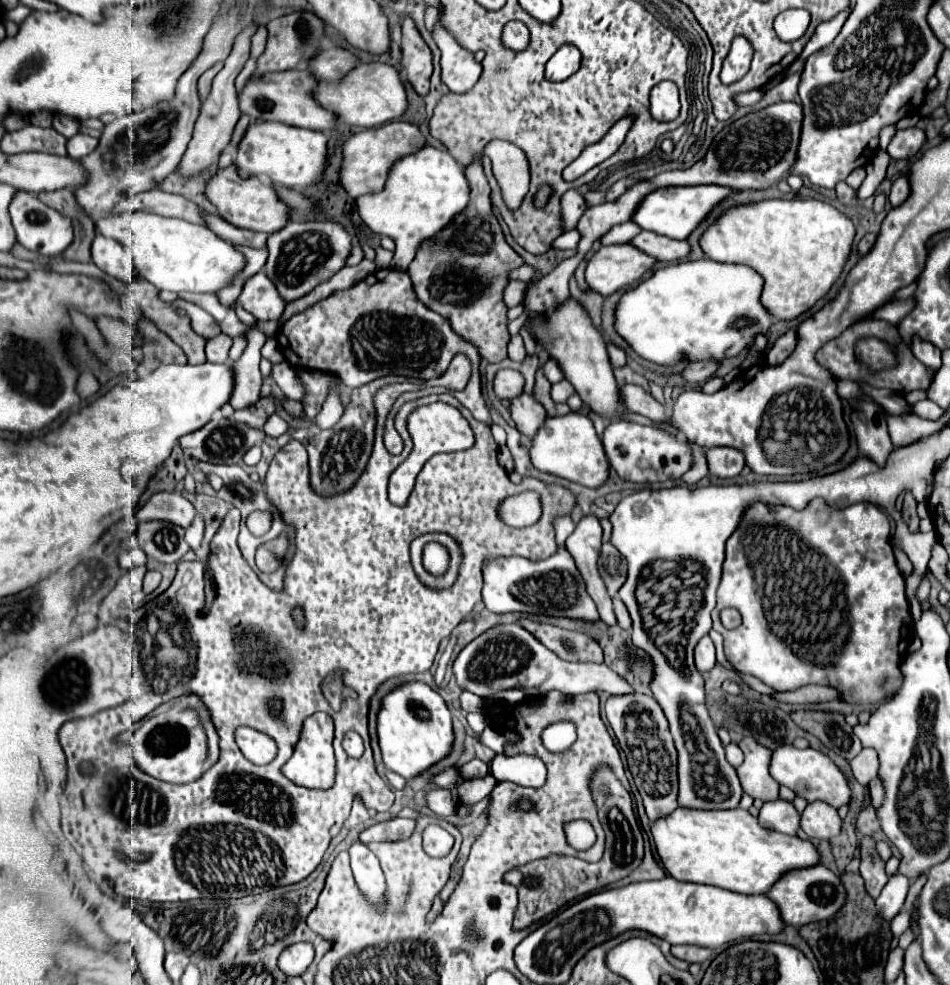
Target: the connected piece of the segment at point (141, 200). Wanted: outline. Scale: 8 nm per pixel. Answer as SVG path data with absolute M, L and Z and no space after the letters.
M159 189L133 195L113 209L113 213L125 213L125 211L147 211L147 213L157 213L163 217L181 217L181 219L197 223L197 225L207 225L203 219L201 205L197 205L181 195L171 195L171 193L165 193Z

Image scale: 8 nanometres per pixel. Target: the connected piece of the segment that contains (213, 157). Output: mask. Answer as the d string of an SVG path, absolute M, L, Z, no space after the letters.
M249 25L245 27L235 43L233 43L233 51L231 55L225 59L225 65L221 69L221 73L213 79L213 87L211 87L211 93L209 97L201 103L201 115L195 123L195 131L193 131L193 139L189 141L189 147L177 167L177 171L187 177L187 179L193 179L195 175L199 175L201 171L205 171L207 167L211 167L213 163L217 163L219 155L229 147L231 143L231 137L233 137L233 129L241 117L239 113L239 105L237 105L237 91L235 91L235 77L239 75L239 71L243 69L245 61L249 59L249 53L251 53L251 37L255 33L257 25Z

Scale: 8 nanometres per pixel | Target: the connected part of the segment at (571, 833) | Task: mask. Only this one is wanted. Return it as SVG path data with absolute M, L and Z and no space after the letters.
M571 821L571 823L565 823L567 827L567 841L575 847L575 849L587 849L595 843L595 831L593 827L587 823L587 821Z

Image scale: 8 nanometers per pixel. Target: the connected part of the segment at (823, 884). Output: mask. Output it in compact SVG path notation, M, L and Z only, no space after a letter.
M815 865L811 869L793 869L791 873L785 873L771 887L771 893L767 893L767 897L777 905L783 923L801 927L835 915L845 903L845 887L841 885L841 879L835 873L831 873L827 867Z

